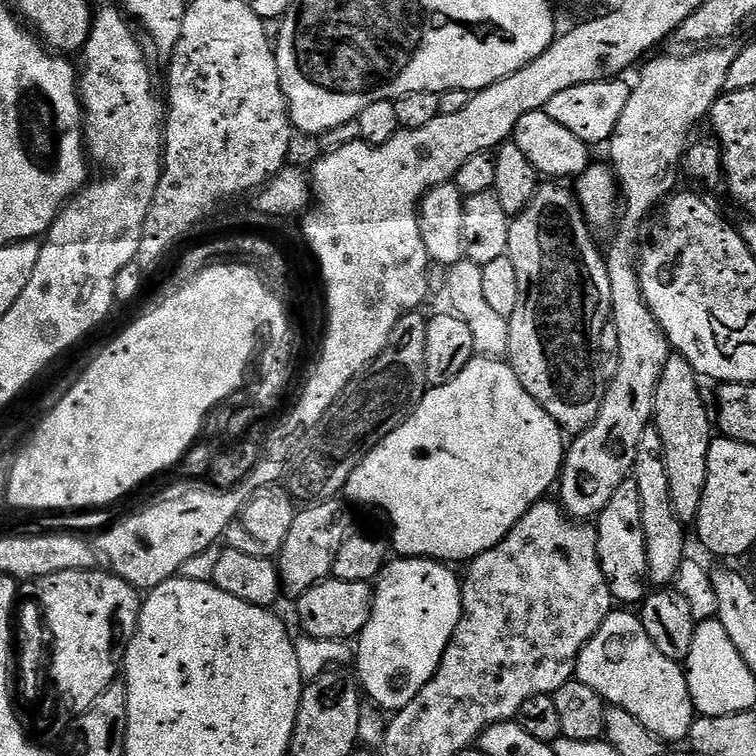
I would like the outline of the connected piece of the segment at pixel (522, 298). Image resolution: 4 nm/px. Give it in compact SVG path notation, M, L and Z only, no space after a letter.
M556 182L541 183L532 196L532 201L514 217L510 226L510 242L508 243L507 256L510 258L510 262L514 262L514 271L518 274L518 306L514 306L514 314L507 317L510 342L508 343L506 363L514 370L518 382L522 382L526 394L530 394L530 398L534 398L534 402L538 402L538 406L542 406L542 410L546 410L546 414L550 414L550 418L554 418L556 425L568 434L585 432L594 422L594 418L598 418L598 410L602 406L605 390L596 363L596 339L602 330L602 326L610 323L612 314L610 278L608 277L608 267L604 265L604 256L601 249L600 252L596 249L596 240L592 235L594 235L593 229L588 221L584 219L584 212L580 209L580 203L576 201L575 195L569 189L567 192L564 186Z

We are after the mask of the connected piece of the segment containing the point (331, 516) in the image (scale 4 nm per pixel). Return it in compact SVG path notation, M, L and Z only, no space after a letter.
M340 498L309 503L307 506L301 507L297 511L294 522L290 522L290 534L286 534L286 542L282 542L282 550L278 557L280 587L285 597L298 598L306 590L310 590L314 585L331 577L334 557L338 555L338 549L342 547L344 539L350 535L348 512L344 509L343 503L345 504L345 501Z

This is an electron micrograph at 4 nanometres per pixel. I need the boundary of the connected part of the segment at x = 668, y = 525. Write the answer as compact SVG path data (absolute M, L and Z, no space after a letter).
M649 426L638 441L638 454L634 458L631 479L638 482L638 494L642 502L642 534L646 534L648 583L652 586L671 585L686 559L686 528L674 514L674 506L670 502L670 478L666 478L662 438L658 438L658 430L654 426Z

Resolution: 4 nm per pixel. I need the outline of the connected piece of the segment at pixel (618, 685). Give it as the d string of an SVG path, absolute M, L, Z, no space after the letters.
M614 610L602 622L598 634L578 654L575 679L586 682L605 704L634 714L650 735L668 746L679 740L687 741L690 726L698 715L690 698L687 671L650 642L646 626L642 626L639 615L632 610Z

